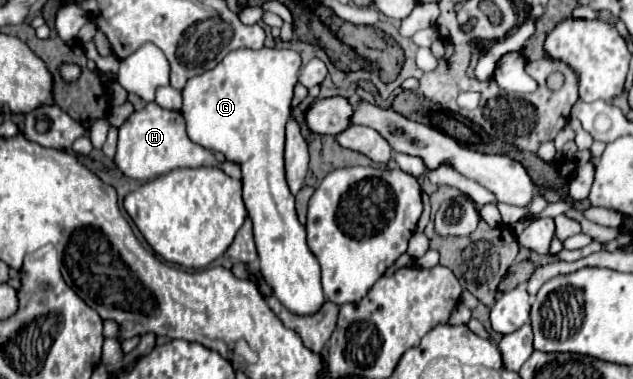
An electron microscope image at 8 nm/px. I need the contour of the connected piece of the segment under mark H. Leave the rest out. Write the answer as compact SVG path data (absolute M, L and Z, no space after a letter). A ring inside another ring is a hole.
M146 103L144 109L134 111L118 129L118 145L114 155L116 167L130 179L150 181L176 167L202 167L214 165L214 153L190 141L186 135L184 117L178 111L168 111L156 103Z

